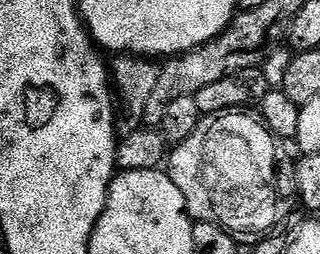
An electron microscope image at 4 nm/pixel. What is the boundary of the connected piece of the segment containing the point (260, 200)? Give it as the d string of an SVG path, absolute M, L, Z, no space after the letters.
M234 110L232 112L223 112L219 116L201 118L197 129L185 141L176 145L168 153L167 171L169 177L175 182L175 186L179 186L179 194L183 194L183 202L185 203L185 209L189 211L190 221L211 222L212 224L218 224L220 228L225 228L227 231L236 234L238 237L255 236L254 238L257 238L262 234L272 233L276 229L273 227L277 224L277 147L279 147L279 141L276 136L269 133L268 128L261 123L256 115L248 116L249 114L245 110Z

